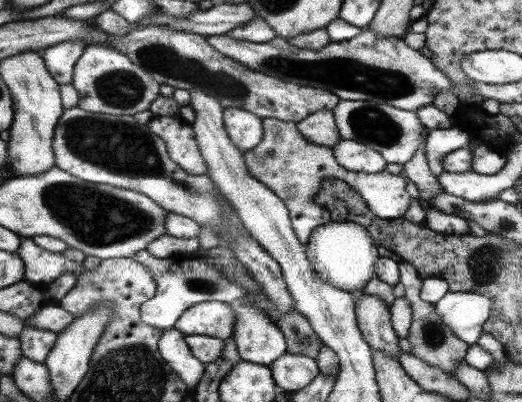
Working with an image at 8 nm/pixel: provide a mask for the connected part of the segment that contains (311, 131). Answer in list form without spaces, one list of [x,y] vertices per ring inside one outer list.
[[[328,109],[317,110],[297,122],[298,131],[312,143],[318,146],[326,146],[331,149],[340,141],[334,113]]]

